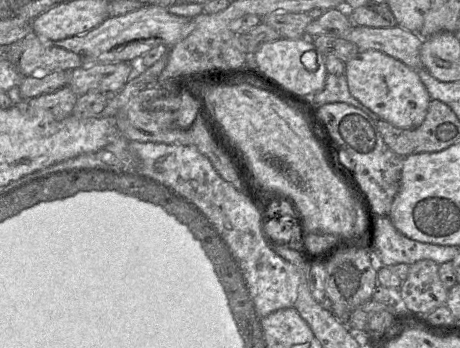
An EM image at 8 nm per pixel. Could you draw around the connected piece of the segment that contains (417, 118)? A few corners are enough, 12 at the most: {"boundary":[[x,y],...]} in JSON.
{"boundary":[[367,50],[345,63],[350,94],[400,129],[431,98],[417,70]]}

